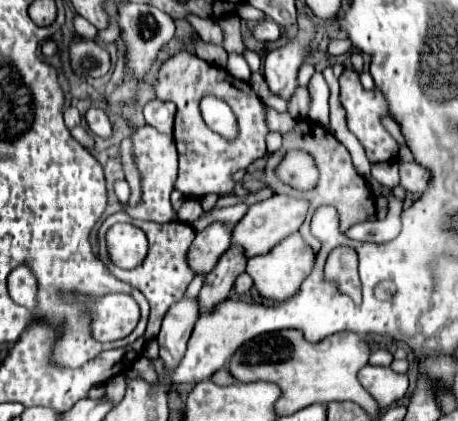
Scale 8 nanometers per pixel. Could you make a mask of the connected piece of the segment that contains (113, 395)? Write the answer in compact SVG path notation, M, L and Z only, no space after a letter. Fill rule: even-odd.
M114 377L106 385L106 397L110 397L110 401L114 401L114 405L118 405L122 395L124 395L124 387L126 387L126 379L124 377Z

